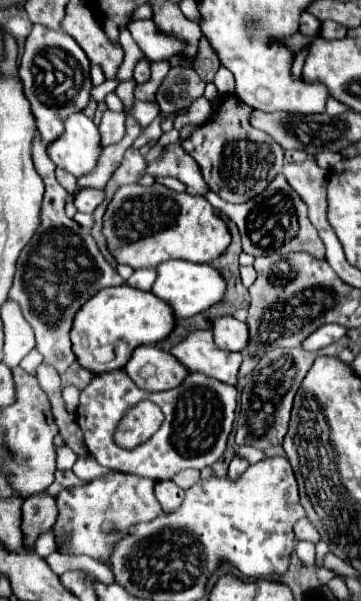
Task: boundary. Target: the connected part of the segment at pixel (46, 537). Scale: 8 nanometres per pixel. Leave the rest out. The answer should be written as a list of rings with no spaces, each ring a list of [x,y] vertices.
[[[53,532],[41,534],[39,540],[37,540],[37,544],[35,544],[35,554],[41,556],[41,558],[47,558],[55,550],[57,550],[57,546],[55,546],[55,540],[53,540]]]

